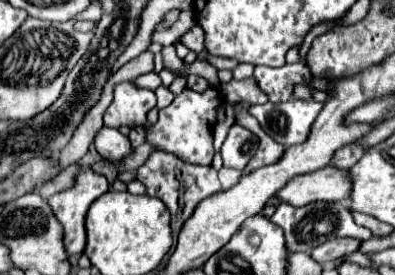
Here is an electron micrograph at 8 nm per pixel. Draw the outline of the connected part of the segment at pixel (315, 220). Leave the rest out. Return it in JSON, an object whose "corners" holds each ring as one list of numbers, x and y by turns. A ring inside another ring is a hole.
{"corners":[[316,201,310,205,304,205,300,209,290,207,288,203,280,203,276,207,276,213,270,217,270,221,278,227,282,227,284,231,284,239,286,239,286,251,288,253,310,253,316,245,328,241,330,237,352,237,358,241,366,241,370,239,370,231,366,231,364,227,358,227,352,219,352,213,348,211,348,207,344,203,324,203,324,201]]}

